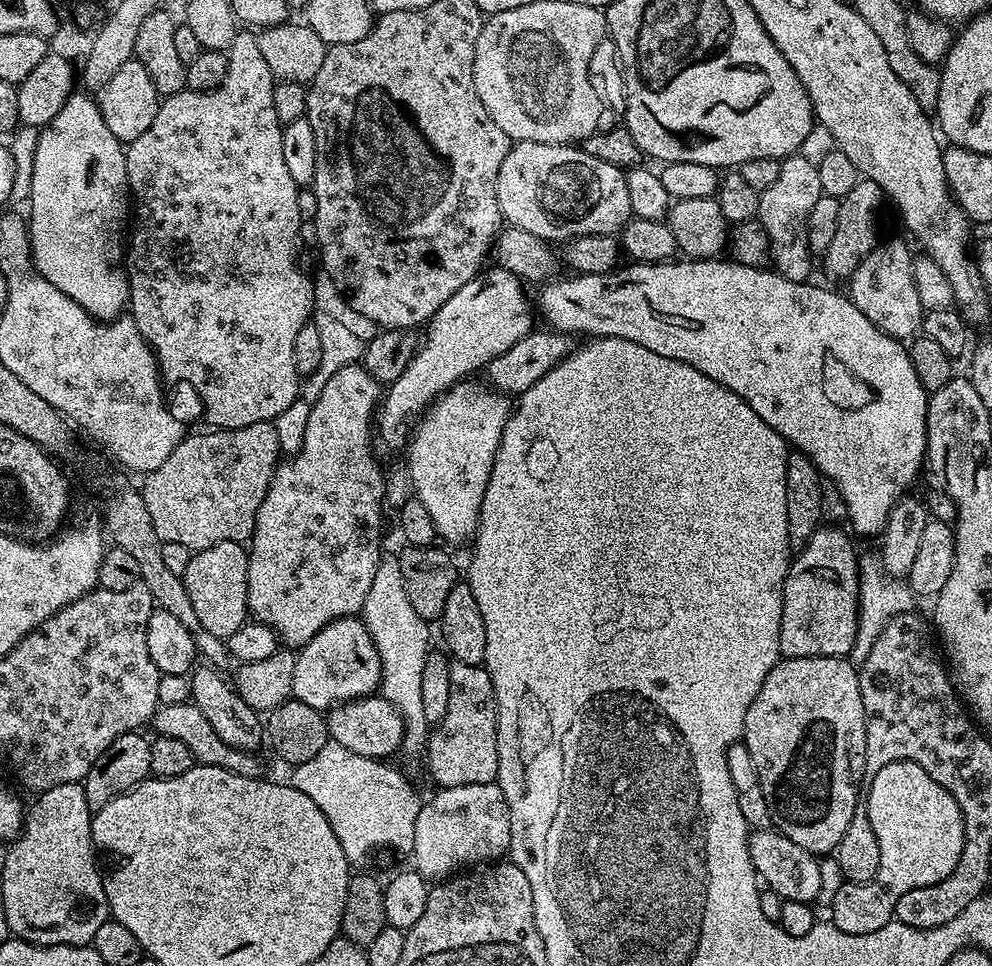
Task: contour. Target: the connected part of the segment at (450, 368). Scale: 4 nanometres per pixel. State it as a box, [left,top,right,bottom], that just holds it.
[378,266,534,449]

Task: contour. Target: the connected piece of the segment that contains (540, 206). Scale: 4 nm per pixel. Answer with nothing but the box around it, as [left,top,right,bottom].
[496,141,633,242]

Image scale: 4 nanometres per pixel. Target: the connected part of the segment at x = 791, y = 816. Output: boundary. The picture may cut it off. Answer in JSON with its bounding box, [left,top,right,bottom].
[742,656,866,858]

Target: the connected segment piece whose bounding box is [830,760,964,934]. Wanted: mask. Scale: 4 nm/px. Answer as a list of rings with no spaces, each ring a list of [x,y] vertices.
[[[909,760],[890,762],[870,778],[869,784],[872,785],[866,788],[866,811],[878,842],[880,865],[871,880],[844,882],[834,894],[830,923],[846,934],[874,934],[874,930],[882,930],[882,926],[895,917],[898,898],[915,888],[925,888],[945,880],[950,870],[958,866],[964,845],[964,819],[962,810],[958,810],[958,802],[954,802],[952,795],[938,786],[938,782],[930,778],[922,766]]]

